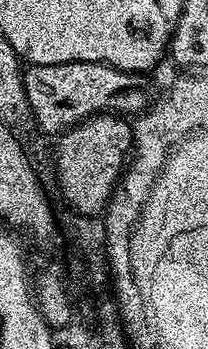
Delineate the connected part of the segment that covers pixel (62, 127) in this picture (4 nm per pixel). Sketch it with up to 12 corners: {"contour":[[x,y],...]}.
{"contour":[[106,63],[30,66],[33,123],[52,137],[93,115],[137,117],[144,74]]}

